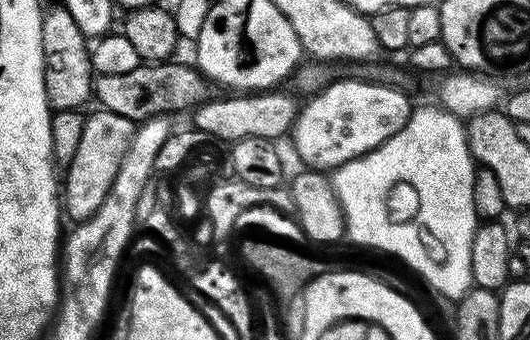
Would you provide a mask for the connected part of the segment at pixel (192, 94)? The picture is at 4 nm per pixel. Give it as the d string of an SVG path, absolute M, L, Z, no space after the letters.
M168 61L165 63L140 63L129 73L98 75L94 81L94 95L105 110L143 123L153 117L195 106L202 98L207 82L197 68Z

